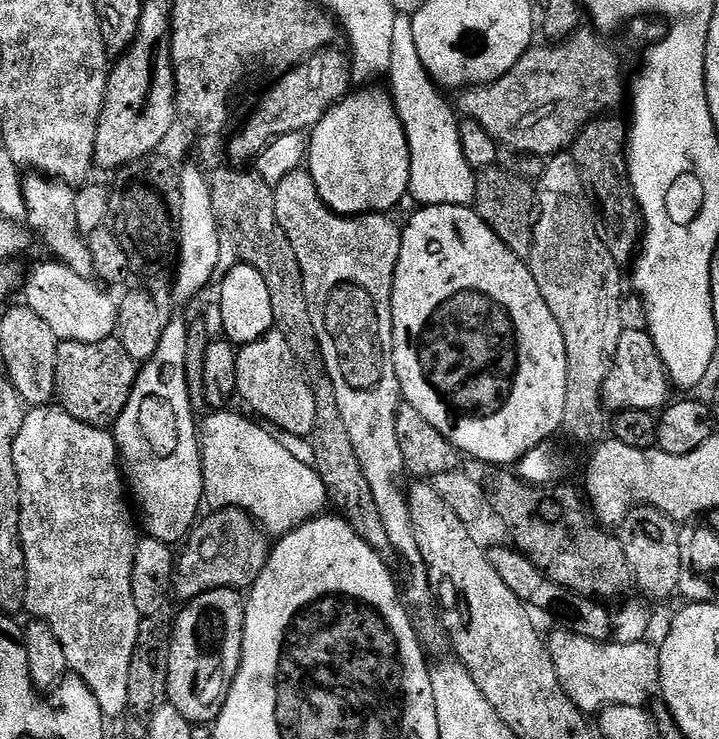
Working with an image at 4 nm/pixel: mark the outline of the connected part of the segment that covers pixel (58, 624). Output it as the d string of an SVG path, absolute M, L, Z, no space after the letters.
M32 406L25 411L22 430L18 430L18 438L14 438L14 466L18 474L20 487L20 548L24 551L24 598L23 607L37 621L43 622L54 630L54 638L62 646L62 654L66 654L69 669L92 692L105 718L120 718L129 711L127 702L127 686L131 655L134 654L135 643L138 642L139 626L142 612L135 605L131 590L132 562L135 556L138 533L132 525L132 516L128 513L129 501L126 498L126 483L118 463L116 440L111 431L95 428L86 422L78 422L59 406Z

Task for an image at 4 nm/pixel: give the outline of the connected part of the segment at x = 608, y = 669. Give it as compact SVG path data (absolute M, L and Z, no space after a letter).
M558 628L551 636L549 634L546 643L559 684L585 714L599 713L611 704L645 707L659 689L659 651L644 641L632 644L619 644L613 640L603 642Z

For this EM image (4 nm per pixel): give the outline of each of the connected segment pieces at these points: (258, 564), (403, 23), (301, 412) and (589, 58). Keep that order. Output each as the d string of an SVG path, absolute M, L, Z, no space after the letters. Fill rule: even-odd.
M226 508L223 510L213 511L211 514L208 514L208 515L212 515L212 516L208 516L206 518L204 516L203 519L201 519L199 521L199 523L197 523L195 525L195 527L192 528L191 532L189 532L189 534L187 535L186 539L183 541L183 544L182 544L182 548L184 548L184 553L182 553L181 556L179 553L178 559L175 561L174 588L176 586L176 592L178 595L181 596L181 598L182 598L181 601L184 601L184 602L193 600L193 598L195 598L196 596L201 596L202 594L206 594L210 590L214 590L215 588L217 588L218 584L219 584L219 587L221 587L221 588L231 588L233 590L247 589L250 585L252 585L252 583L255 582L258 574L266 566L266 562L268 561L268 554L270 551L269 537L267 535L265 535L265 533L262 531L260 525L257 524L256 521L253 520L252 517L248 515L248 513L241 512L239 509L236 509L236 508ZM220 556L232 556L232 576L222 577L221 580L218 580L218 584L217 584L216 580L208 580L208 579L210 579L211 576L215 574L216 568L220 568L223 566L224 560Z
M397 12L390 41L390 62L386 69L396 116L404 127L410 148L408 190L420 206L430 204L471 205L476 198L477 173L462 154L460 124L457 113L444 102L441 89L422 66L418 46L414 42L414 22L406 12ZM456 115L456 116L455 116Z
M273 330L258 338L258 342L243 345L236 353L236 360L239 399L244 399L257 412L255 415L273 429L281 428L289 432L292 438L311 437L316 413L314 394L296 355L290 350L290 342L286 342L280 332Z
M577 30L573 36L559 42L549 43L548 48L533 46L520 61L500 80L492 84L481 84L461 91L459 111L467 119L478 122L486 134L494 137L497 145L511 148L514 152L527 152L529 156L551 157L554 150L571 145L576 133L587 121L605 114L615 113L616 107L626 100L626 80L620 73L620 60L608 44L599 40L595 31Z

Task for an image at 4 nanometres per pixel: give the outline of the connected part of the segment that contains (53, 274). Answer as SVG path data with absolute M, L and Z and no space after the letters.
M59 262L40 264L32 273L27 273L26 283L22 288L23 303L50 330L54 330L57 341L73 340L74 342L102 342L116 332L116 313L114 300L111 300L92 280L74 274L66 265Z

